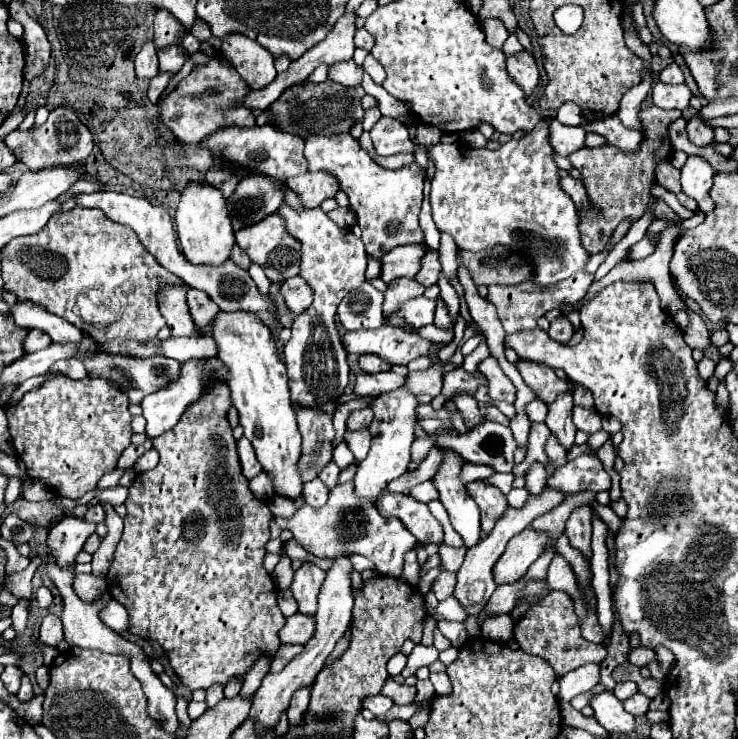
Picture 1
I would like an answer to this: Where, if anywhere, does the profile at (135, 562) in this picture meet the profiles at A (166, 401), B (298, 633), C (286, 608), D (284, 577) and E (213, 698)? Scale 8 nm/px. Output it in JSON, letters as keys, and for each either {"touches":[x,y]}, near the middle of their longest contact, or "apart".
{"A":{"touches":[190,404]},"B":{"touches":[280,631]},"C":{"touches":[278,605]},"D":{"touches":[274,582]},"E":{"touches":[215,683]}}

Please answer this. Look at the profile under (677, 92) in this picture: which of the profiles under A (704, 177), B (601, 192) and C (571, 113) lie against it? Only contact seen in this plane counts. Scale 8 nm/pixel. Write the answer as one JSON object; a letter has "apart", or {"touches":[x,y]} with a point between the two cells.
{"A":"apart","B":{"touches":[667,109]},"C":"apart"}

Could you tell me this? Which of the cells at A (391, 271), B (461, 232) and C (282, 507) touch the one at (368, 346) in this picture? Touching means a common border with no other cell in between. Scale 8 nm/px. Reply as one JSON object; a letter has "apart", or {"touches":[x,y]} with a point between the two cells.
{"A":"apart","B":"apart","C":"apart"}

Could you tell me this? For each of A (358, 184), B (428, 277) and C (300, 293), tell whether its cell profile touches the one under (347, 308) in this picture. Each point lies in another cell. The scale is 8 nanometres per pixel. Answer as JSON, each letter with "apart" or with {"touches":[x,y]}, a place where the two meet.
{"A":"apart","B":"apart","C":"apart"}

